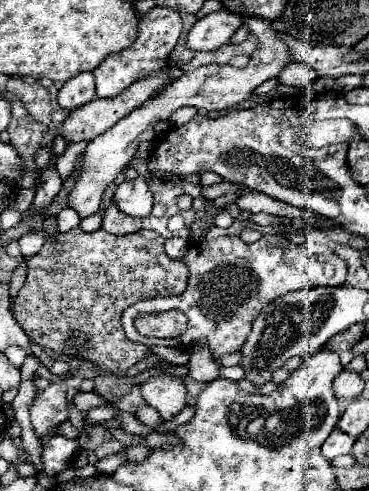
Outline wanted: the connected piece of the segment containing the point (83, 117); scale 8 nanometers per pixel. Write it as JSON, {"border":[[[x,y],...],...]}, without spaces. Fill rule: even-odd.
{"border":[[[165,66],[159,72],[151,72],[149,76],[145,76],[143,80],[137,80],[135,84],[131,84],[131,88],[125,88],[119,96],[113,98],[95,98],[91,102],[87,102],[85,106],[73,110],[67,120],[61,124],[59,134],[63,136],[63,140],[67,140],[67,144],[77,144],[77,142],[91,142],[95,136],[103,134],[105,130],[109,130],[117,120],[121,120],[123,116],[127,116],[131,110],[135,110],[137,106],[141,106],[153,92],[157,92],[159,88],[167,86],[169,78],[171,78],[171,70],[173,66]]]}

